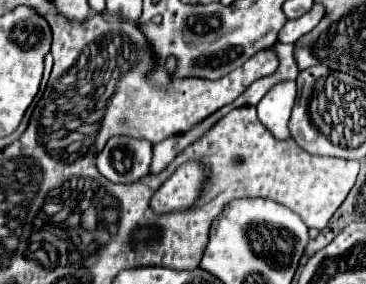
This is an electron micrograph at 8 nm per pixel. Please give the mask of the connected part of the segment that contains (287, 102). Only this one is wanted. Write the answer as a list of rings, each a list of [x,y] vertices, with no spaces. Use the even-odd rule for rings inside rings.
[[[284,80],[274,84],[264,98],[258,102],[258,118],[260,122],[274,132],[274,136],[278,138],[290,138],[288,132],[288,118],[290,118],[290,110],[294,106],[294,98],[296,98],[296,82],[292,80]]]

